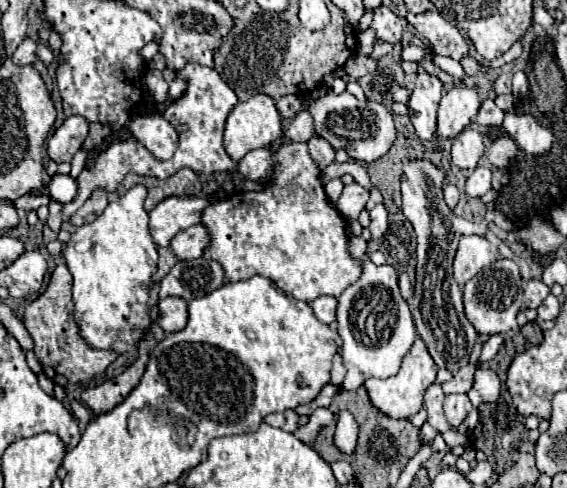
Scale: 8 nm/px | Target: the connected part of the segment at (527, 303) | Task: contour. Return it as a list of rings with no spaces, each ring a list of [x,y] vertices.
[[[530,280],[524,288],[524,310],[538,308],[548,294],[550,294],[550,288],[542,280]]]

